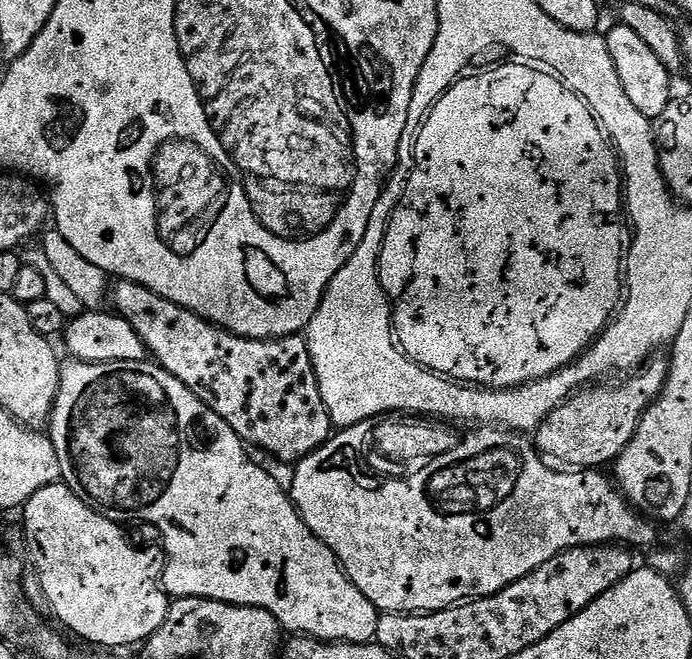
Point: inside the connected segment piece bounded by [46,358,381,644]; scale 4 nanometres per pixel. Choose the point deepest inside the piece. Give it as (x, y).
(134, 443)

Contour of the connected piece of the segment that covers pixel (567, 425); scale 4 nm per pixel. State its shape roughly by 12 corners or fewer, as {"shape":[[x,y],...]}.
{"shape":[[653,354],[617,384],[581,388],[534,433],[572,470],[611,465],[666,386]]}

